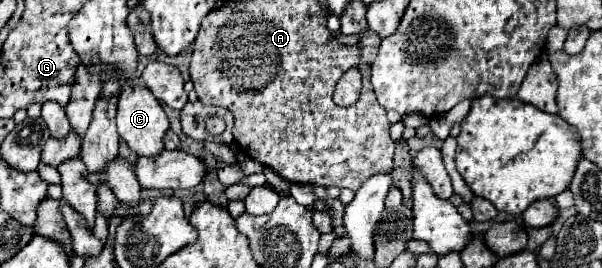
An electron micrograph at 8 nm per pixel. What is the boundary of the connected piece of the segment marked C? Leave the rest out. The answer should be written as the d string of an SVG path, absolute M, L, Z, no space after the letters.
M132 80L132 82L124 82L122 84L120 96L118 96L116 124L118 124L120 138L124 138L128 148L132 152L136 152L138 156L146 156L146 158L154 160L164 150L164 136L170 130L168 116L162 110L160 102L154 98L154 94L146 86L142 86L140 80Z

